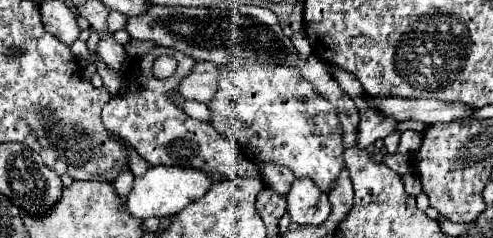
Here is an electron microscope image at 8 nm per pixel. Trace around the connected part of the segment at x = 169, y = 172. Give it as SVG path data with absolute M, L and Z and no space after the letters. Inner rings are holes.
M151 166L143 176L135 178L133 190L127 196L129 212L135 218L149 218L149 216L173 216L181 212L181 208L189 206L193 200L199 200L213 184L213 178L205 172L197 172L195 168L177 168L177 166Z

